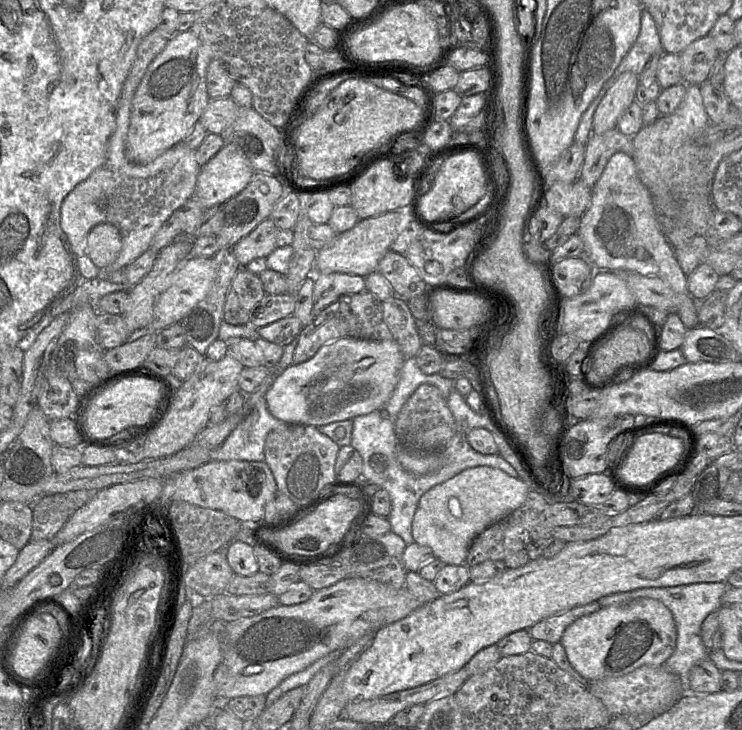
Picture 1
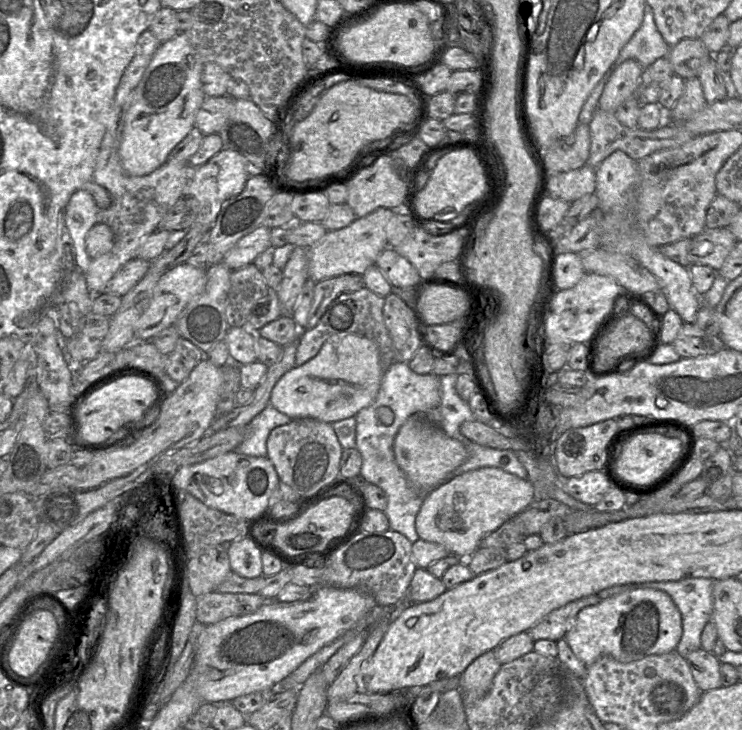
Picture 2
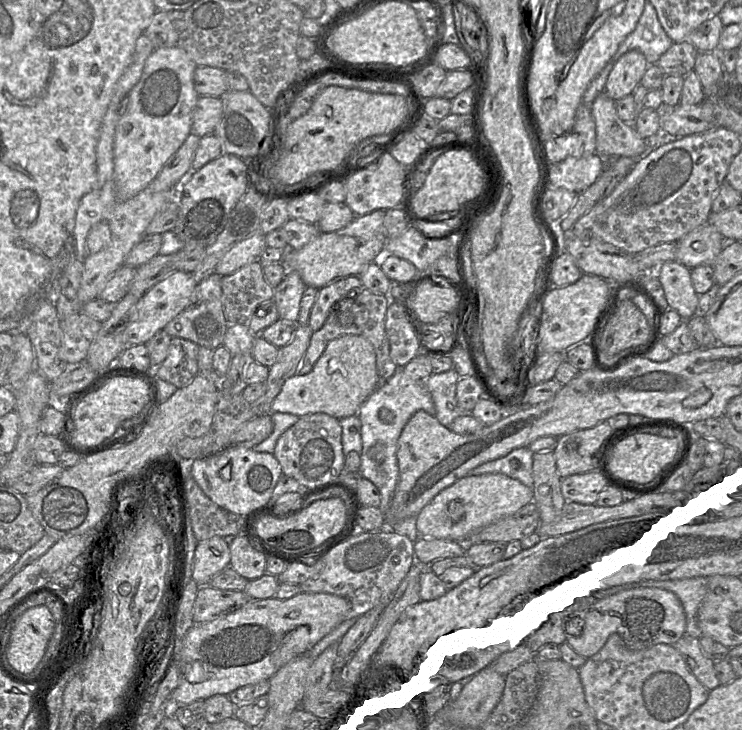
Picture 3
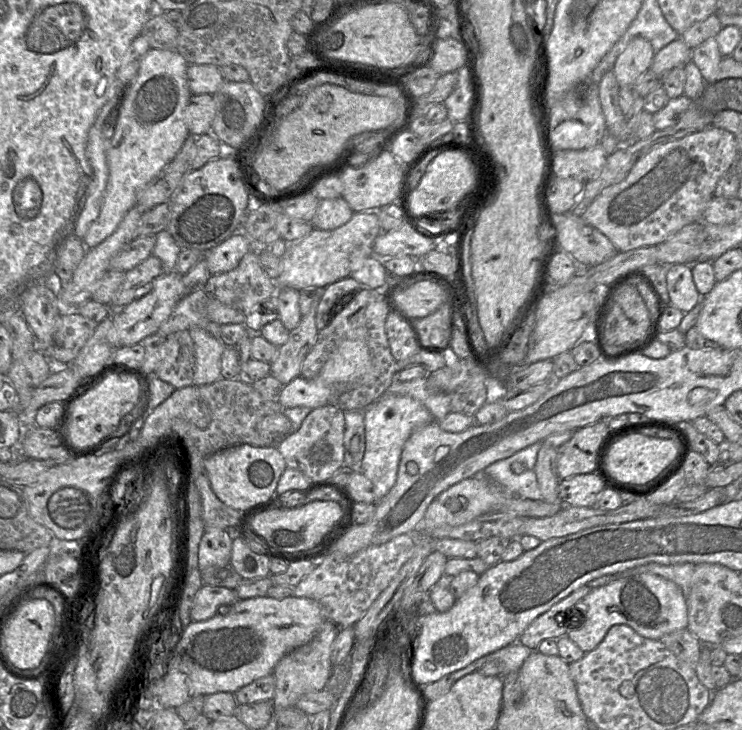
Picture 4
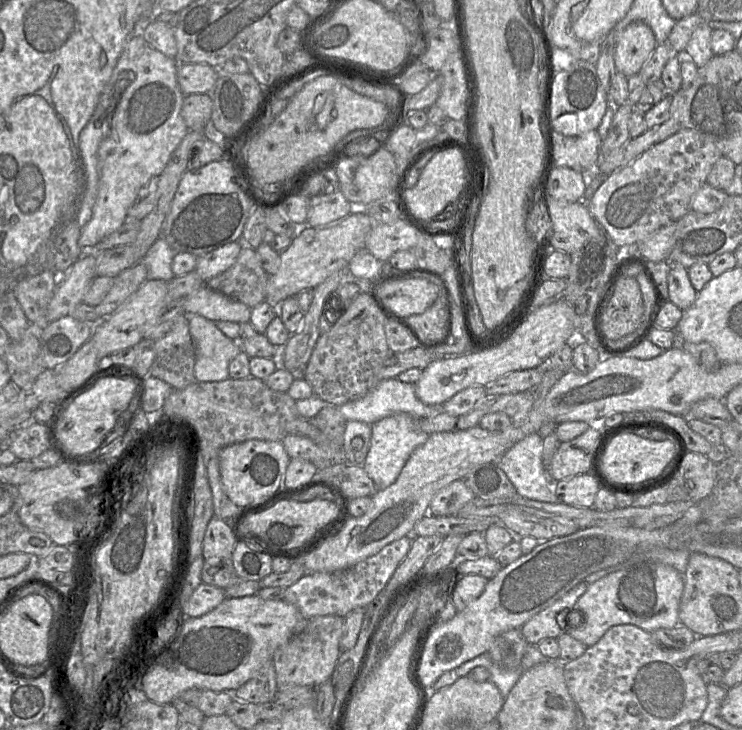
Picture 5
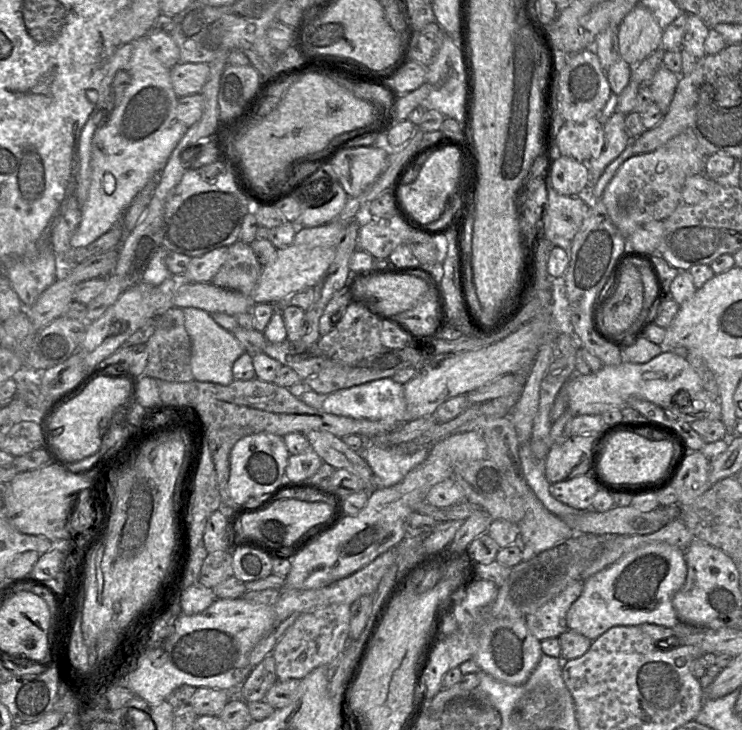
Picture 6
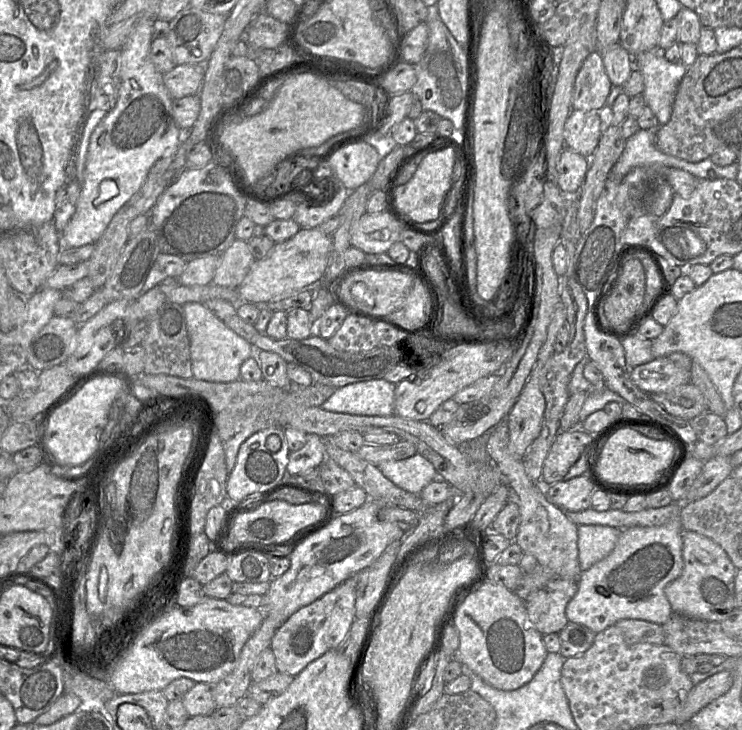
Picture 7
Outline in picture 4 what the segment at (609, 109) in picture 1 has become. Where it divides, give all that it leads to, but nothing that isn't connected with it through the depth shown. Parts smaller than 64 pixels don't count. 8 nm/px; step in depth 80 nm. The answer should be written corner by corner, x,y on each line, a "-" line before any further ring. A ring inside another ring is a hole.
640,36
633,38
617,57
612,68
619,87
632,87
636,79
650,69
654,54
648,40

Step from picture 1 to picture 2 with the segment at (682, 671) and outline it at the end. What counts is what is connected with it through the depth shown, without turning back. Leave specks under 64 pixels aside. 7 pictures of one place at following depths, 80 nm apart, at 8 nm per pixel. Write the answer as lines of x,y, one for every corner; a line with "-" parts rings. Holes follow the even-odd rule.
684,578
676,581
644,582
635,584
616,585
603,589
597,593
600,599
606,599
620,593
636,589
657,589
667,593
679,609
682,619
682,635
675,650
684,659
687,655
701,648
701,633
705,625
711,620
713,613
713,585
709,578

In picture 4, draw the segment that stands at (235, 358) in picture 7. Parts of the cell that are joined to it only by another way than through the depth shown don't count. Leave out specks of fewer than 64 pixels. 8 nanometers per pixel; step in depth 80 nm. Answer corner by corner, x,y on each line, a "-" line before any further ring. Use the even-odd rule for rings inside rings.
203,328
189,330
195,345
196,365
193,385
203,386
221,379
221,358
225,346

